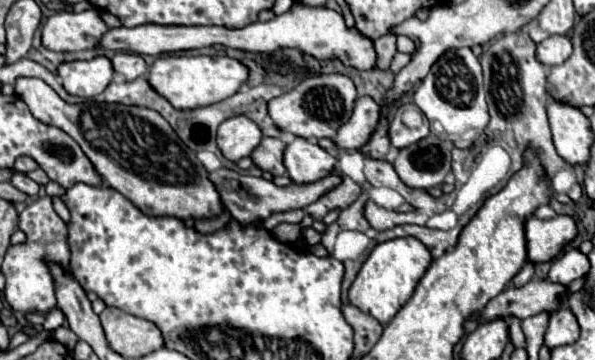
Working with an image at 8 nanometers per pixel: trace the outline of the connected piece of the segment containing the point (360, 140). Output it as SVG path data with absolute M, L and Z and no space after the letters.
M370 96L356 98L350 120L338 130L338 136L334 140L336 146L342 150L354 150L364 146L376 132L380 118L382 118L382 106L376 100L372 100Z

